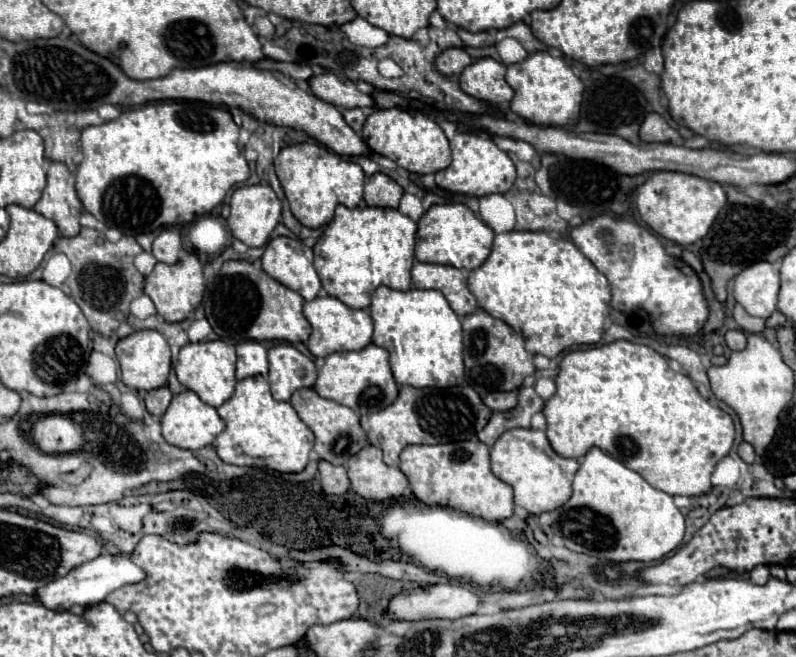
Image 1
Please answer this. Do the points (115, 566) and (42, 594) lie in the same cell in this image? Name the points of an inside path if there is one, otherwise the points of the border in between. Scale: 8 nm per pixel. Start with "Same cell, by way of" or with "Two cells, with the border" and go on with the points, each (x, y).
Same cell, by way of (92, 585), (51, 600)

